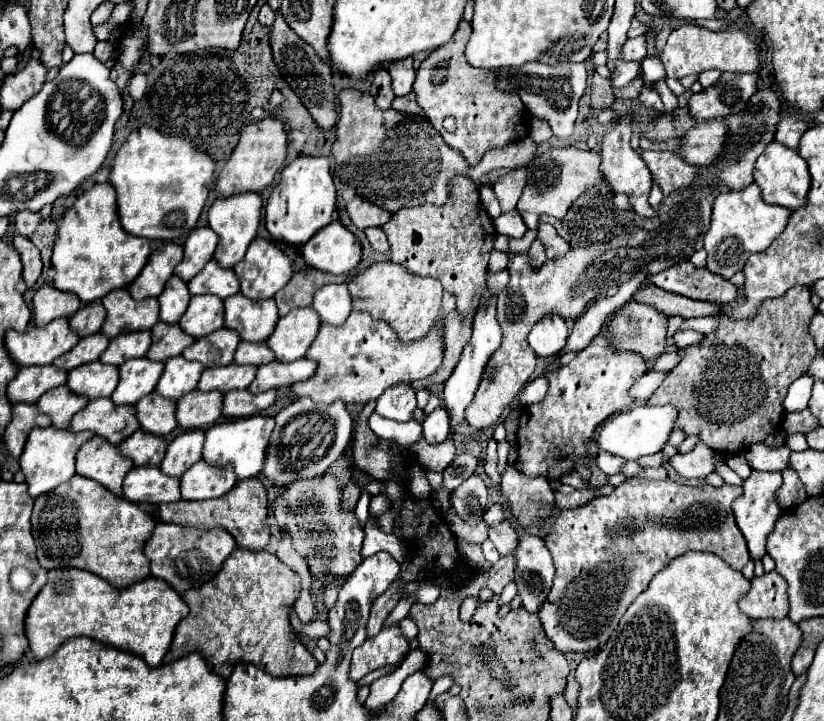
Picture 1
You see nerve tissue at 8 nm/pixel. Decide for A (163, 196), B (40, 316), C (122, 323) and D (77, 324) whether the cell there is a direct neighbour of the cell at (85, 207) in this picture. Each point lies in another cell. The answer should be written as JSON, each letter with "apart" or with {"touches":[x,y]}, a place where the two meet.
{"A":{"touches":[118,215]},"B":{"touches":[66,292]},"C":{"touches":[113,291]},"D":{"touches":[91,303]}}

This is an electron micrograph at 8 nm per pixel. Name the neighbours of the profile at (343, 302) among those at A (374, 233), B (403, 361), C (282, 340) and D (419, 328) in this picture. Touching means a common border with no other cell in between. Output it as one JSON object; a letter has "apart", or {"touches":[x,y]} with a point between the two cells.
{"A":"apart","B":{"touches":[338,325]},"C":{"touches":[316,314]},"D":{"touches":[349,295]}}

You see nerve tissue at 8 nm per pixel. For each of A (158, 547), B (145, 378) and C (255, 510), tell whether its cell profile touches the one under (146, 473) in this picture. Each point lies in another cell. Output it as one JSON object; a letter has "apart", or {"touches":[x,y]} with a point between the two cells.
{"A":"apart","B":"apart","C":{"touches":[169,502]}}

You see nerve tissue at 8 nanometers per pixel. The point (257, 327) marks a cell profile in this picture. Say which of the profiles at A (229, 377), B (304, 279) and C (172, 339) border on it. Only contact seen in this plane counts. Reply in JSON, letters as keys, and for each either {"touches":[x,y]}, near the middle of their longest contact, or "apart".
{"A":"apart","B":{"touches":[277,307]},"C":"apart"}

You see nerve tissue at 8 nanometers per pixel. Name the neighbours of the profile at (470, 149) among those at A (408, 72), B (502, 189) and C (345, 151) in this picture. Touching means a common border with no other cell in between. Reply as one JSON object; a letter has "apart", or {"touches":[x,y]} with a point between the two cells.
{"A":{"touches":[414,81]},"B":"apart","C":{"touches":[460,151]}}

